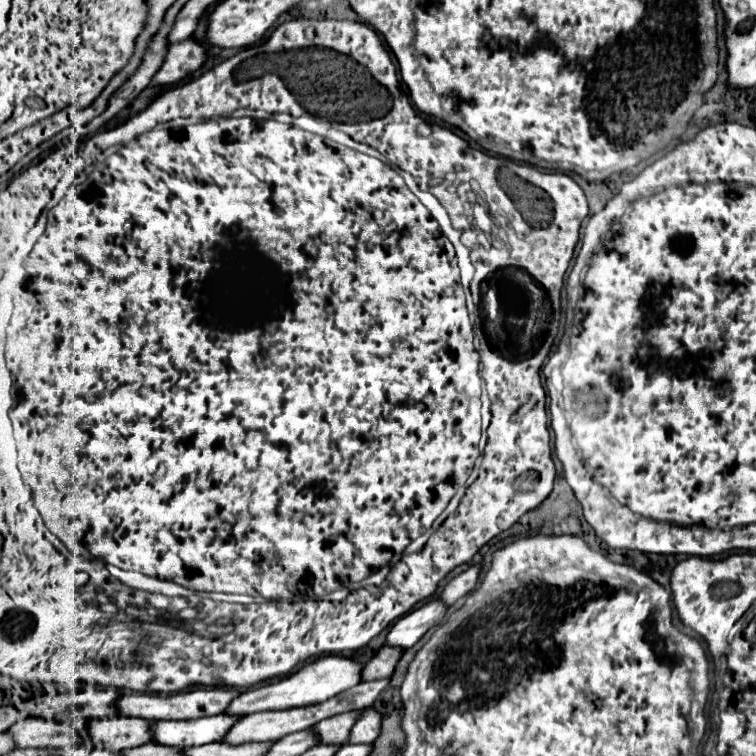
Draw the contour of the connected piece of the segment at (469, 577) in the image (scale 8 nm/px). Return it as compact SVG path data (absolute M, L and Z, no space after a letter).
M473 564L465 572L461 572L459 576L455 576L453 580L449 580L447 586L443 588L443 592L439 594L439 600L443 604L447 604L447 606L451 606L457 600L461 600L465 594L469 594L475 588L477 578L479 578L479 570L481 570L481 566Z

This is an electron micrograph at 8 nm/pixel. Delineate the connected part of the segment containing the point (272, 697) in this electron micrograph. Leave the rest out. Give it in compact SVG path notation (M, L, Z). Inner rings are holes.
M323 656L317 658L315 662L305 664L303 668L299 668L297 672L281 678L279 682L273 684L265 684L261 688L255 690L247 690L241 696L237 696L235 700L231 700L231 704L227 706L225 714L229 716L247 716L253 712L265 712L265 710L287 710L287 708L297 708L297 706L311 706L311 704L319 704L325 702L349 688L353 688L355 684L361 682L361 664L353 662L349 658L343 656Z

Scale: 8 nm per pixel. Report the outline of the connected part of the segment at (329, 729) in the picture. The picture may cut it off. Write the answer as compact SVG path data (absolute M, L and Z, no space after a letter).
M343 712L341 716L333 716L329 720L321 720L315 730L321 738L321 744L345 744L349 740L349 732L351 726L355 724L355 720L359 718L361 712Z

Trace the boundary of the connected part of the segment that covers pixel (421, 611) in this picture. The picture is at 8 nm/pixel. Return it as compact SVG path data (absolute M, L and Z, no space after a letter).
M433 600L409 612L391 626L391 630L385 636L385 646L397 646L403 650L415 646L431 626L441 622L447 610L449 608L445 608L439 600Z

